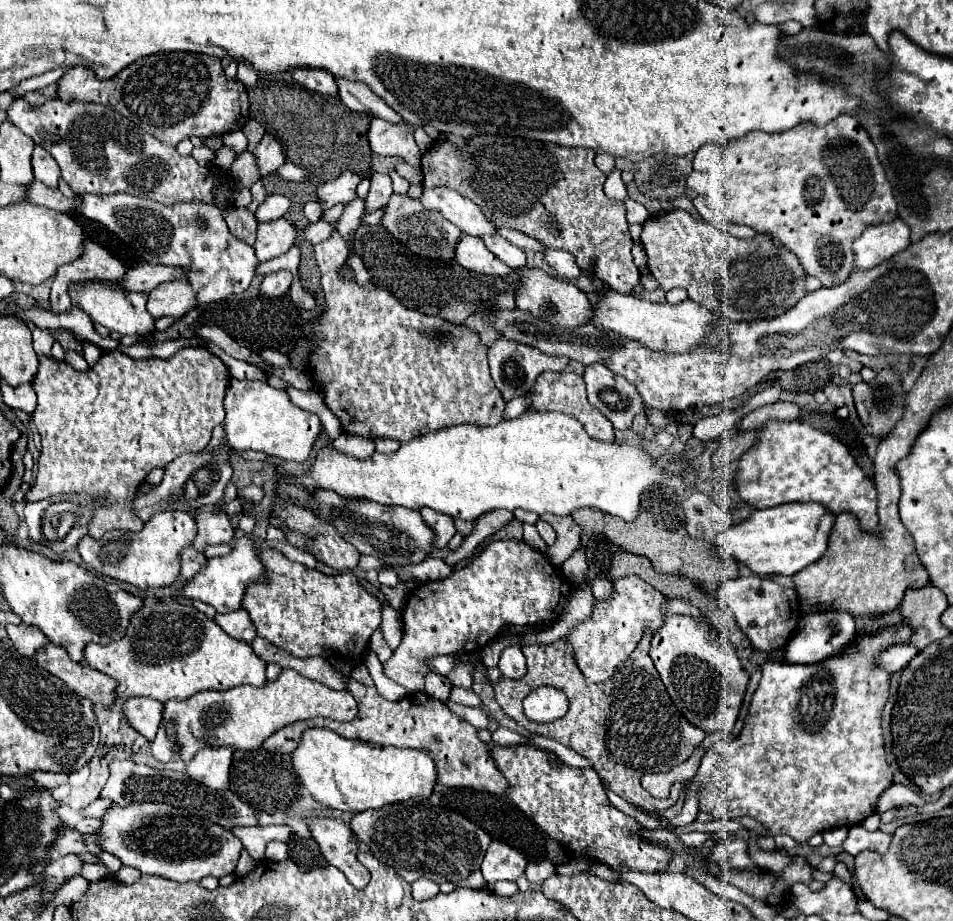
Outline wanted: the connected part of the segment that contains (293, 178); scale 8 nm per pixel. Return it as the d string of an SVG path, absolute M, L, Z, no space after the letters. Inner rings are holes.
M291 162L283 164L275 174L283 180L289 180L289 182L303 182L309 178L309 172L305 172L305 168L299 168L297 164L291 164Z

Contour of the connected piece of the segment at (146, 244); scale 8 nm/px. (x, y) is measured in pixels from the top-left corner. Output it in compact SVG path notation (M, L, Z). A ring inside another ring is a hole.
M129 194L85 196L81 214L107 226L127 246L131 246L133 254L143 262L187 268L191 272L189 282L197 288L199 304L241 294L255 278L255 268L259 264L255 250L231 236L221 216L223 212L215 204L175 204L169 208Z

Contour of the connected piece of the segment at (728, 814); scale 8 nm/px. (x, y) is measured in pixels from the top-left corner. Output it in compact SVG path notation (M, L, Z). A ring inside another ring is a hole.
M897 622L893 626L885 626L881 628L879 632L875 634L857 634L855 640L849 644L849 648L845 648L841 654L835 654L835 656L829 656L817 664L785 664L785 662L775 662L775 660L767 660L763 666L761 666L761 672L763 672L763 678L759 682L759 688L757 692L753 694L753 702L749 706L749 714L747 714L747 720L745 720L745 726L741 730L741 734L731 740L731 742L715 742L703 756L701 760L701 766L695 774L693 780L685 782L685 786L689 788L693 782L701 782L705 784L705 790L703 790L703 796L701 796L701 810L707 810L711 812L717 820L731 820L731 818L737 818L737 816L751 816L755 818L757 822L761 822L767 832L771 836L777 836L777 834L787 834L791 836L795 842L799 842L801 846L809 842L809 838L813 834L819 834L819 832L827 832L827 830L833 830L833 828L851 828L851 826L857 826L861 824L867 816L871 816L875 810L877 810L877 798L881 796L881 792L885 792L891 782L893 782L893 770L885 758L885 742L883 742L883 728L881 728L881 714L883 714L883 706L887 704L889 700L889 684L891 684L891 674L881 668L877 664L877 658L889 650L891 646L901 646L905 642L909 642L911 638L911 624L909 622Z

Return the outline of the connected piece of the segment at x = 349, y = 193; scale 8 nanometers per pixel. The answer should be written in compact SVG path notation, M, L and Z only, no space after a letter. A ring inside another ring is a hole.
M345 170L339 178L329 180L325 184L319 184L317 190L315 190L315 194L317 194L317 198L319 198L319 202L321 202L323 208L335 206L339 202L347 204L347 202L351 202L351 200L357 198L355 188L357 188L359 182L361 182L359 174L355 174L351 170Z

